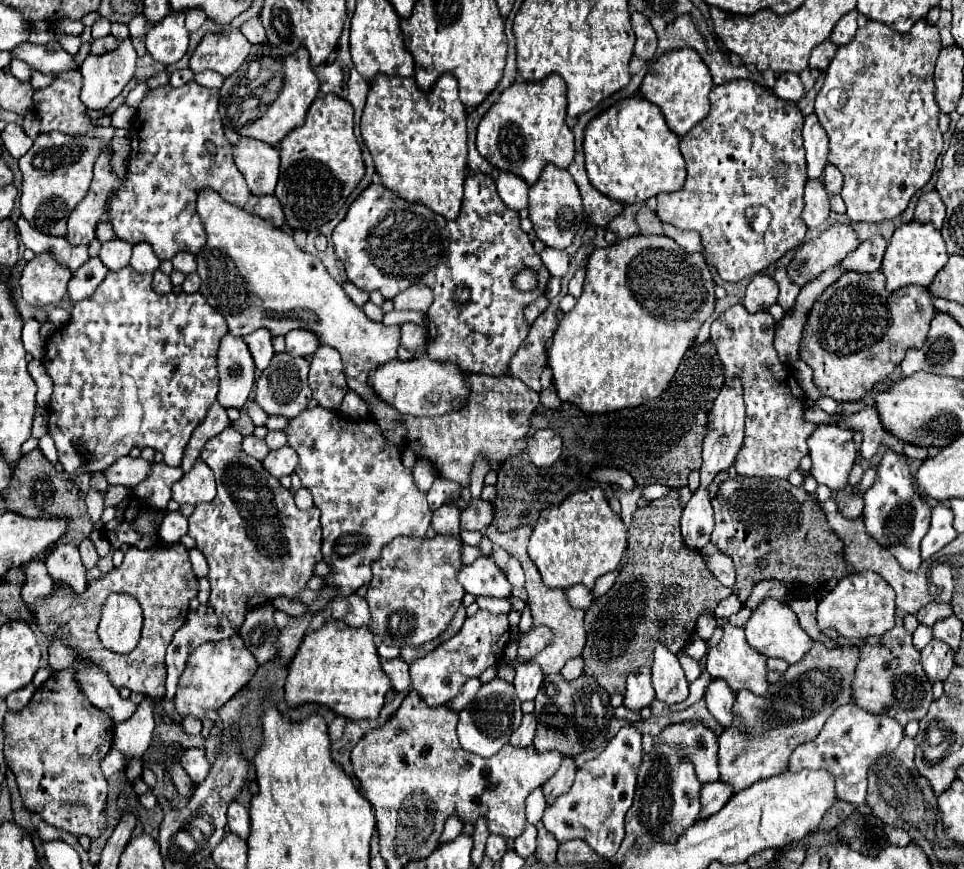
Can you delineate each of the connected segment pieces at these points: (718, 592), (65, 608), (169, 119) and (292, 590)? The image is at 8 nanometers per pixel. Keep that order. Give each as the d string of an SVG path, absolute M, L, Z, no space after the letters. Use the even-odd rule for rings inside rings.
M662 497L650 503L650 507L634 513L628 539L628 561L624 571L616 579L614 587L598 597L586 611L584 623L588 641L582 651L584 673L592 675L610 695L626 691L626 679L632 671L640 667L652 667L652 649L656 641L664 641L672 653L682 651L694 637L696 621L702 615L714 615L718 603L730 595L730 589L724 587L706 567L700 551L688 549L680 535L680 517L682 509L674 497Z
M172 543L168 549L156 547L144 551L138 547L130 547L124 553L122 565L114 567L110 573L102 575L100 579L90 581L82 595L72 593L68 585L56 583L46 603L42 599L36 601L34 605L36 609L32 609L32 615L48 643L62 641L80 657L84 665L96 665L98 669L108 673L114 687L128 687L130 691L158 699L164 697L166 647L170 645L172 635L184 625L188 615L188 603L196 595L198 595L198 581L188 561L188 549L182 543ZM112 593L132 595L140 603L144 613L144 627L142 627L140 641L136 649L126 655L108 651L96 635L102 607L108 595Z
M190 81L184 87L158 87L150 89L144 97L134 125L130 127L130 163L128 175L122 187L110 199L110 223L114 225L116 237L128 241L130 245L136 243L150 243L158 259L172 259L178 251L198 253L206 241L204 229L200 225L200 217L196 213L196 195L204 187L212 187L218 191L228 203L244 207L252 193L248 193L248 185L242 173L236 169L232 159L232 147L224 137L222 119L218 115L218 89L208 89Z
M232 427L224 429L224 433L220 433L220 437L214 437L212 441L208 441L208 445L202 449L202 461L214 471L216 487L218 487L218 495L216 495L216 499L210 501L210 503L200 503L200 505L196 505L194 513L188 517L188 523L190 523L190 527L188 527L188 535L196 541L196 547L204 553L204 557L206 557L206 561L208 561L208 567L210 567L208 577L206 577L206 579L210 581L210 589L212 589L210 599L208 599L208 605L216 611L216 615L228 617L228 621L232 623L232 627L234 627L236 631L240 631L246 613L248 613L252 607L256 607L256 605L264 605L264 603L270 603L270 601L276 601L276 599L280 599L280 597L286 597L286 599L290 599L290 601L298 601L298 593L302 593L302 591L306 589L306 583L314 577L314 565L322 561L320 511L318 511L316 507L310 509L310 511L300 511L300 509L294 505L294 497L292 497L292 493L290 493L288 489L284 489L284 487L280 485L280 481L278 481L276 477L272 477L272 475L264 469L264 465L262 465L258 459L254 459L254 457L250 457L250 455L246 455L246 453L242 451L242 435L240 435L238 431L234 431Z

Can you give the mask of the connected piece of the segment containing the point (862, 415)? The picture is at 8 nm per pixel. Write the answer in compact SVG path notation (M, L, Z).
M864 407L862 411L852 413L848 417L842 413L834 413L832 417L838 421L840 427L848 427L862 435L860 455L864 459L872 459L880 447L888 447L888 449L896 451L892 445L888 445L888 439L894 439L894 435L882 425L876 407Z

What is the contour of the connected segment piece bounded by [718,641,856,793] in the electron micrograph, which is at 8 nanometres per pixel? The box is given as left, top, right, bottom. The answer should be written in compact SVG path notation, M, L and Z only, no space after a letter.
M812 641L810 651L802 657L802 661L798 661L796 665L790 665L788 671L784 673L784 677L774 683L770 687L770 695L768 697L756 697L752 693L748 693L746 689L742 689L740 693L736 693L736 705L734 705L734 713L738 717L744 719L744 727L740 727L736 721L724 729L724 733L718 737L718 769L720 769L720 781L730 785L734 793L754 785L756 781L768 779L772 775L784 773L788 769L788 759L792 755L792 751L802 745L812 741L824 721L830 717L832 709L844 705L844 703L852 703L852 691L850 691L850 681L852 681L852 669L856 667L856 645L844 647L844 649L828 649L824 643L820 641Z

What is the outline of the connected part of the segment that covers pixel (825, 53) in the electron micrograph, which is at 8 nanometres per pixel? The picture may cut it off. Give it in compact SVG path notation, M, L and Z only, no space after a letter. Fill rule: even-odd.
M824 41L820 45L816 45L812 49L812 55L810 55L810 69L826 69L830 65L830 61L834 59L836 55L836 45L830 43L830 41Z

